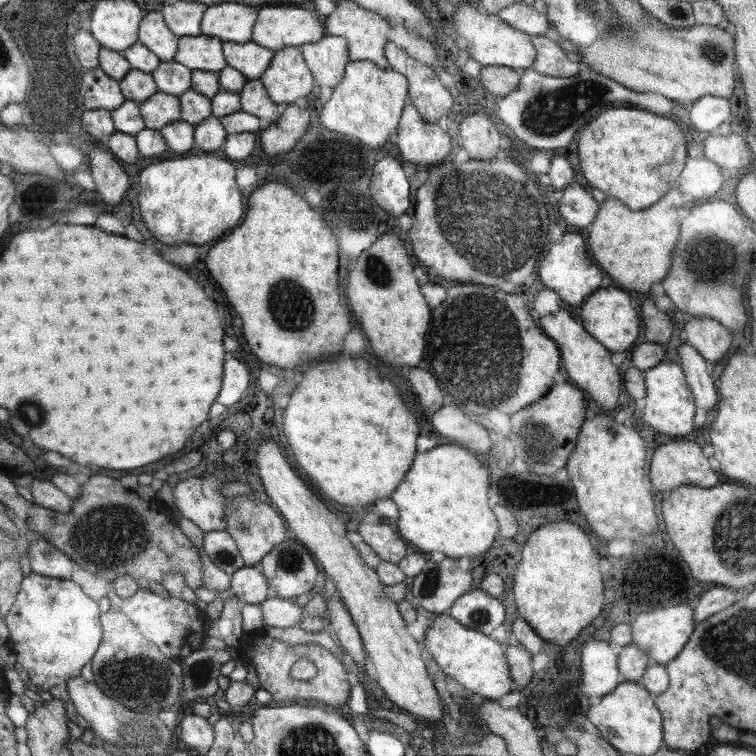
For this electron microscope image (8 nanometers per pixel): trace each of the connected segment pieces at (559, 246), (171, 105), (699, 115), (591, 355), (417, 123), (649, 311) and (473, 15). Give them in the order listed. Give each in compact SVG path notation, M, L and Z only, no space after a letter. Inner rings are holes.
M565 234L560 240L551 244L543 257L542 268L538 268L540 278L550 290L554 290L562 301L570 306L580 306L584 300L594 294L602 284L602 272L600 268L588 258L586 252L586 240L580 234Z
M158 91L140 104L141 116L146 128L160 130L181 120L181 102L178 96Z
M704 96L692 105L688 112L692 124L702 132L712 132L723 122L732 121L732 104L724 98Z
M558 310L556 314L548 314L538 321L548 335L558 344L562 351L562 361L566 365L568 376L572 382L578 384L584 392L590 394L590 398L604 411L616 409L618 396L622 390L622 378L618 368L610 362L610 350L593 337L585 328L582 328L568 310Z
M406 104L398 126L398 152L410 164L438 164L450 152L450 136L437 123L424 122L414 104Z
M646 300L640 308L642 308L641 317L642 322L644 322L646 340L659 345L666 345L666 342L674 334L674 326L672 326L672 320L668 318L668 314L658 310L652 300Z
M462 4L456 8L452 20L454 20L458 38L468 41L468 47L465 50L470 54L469 58L475 59L482 67L494 65L522 71L532 67L536 61L537 49L533 44L533 38L521 30L508 26L500 15L493 15L484 10L478 12L470 4Z

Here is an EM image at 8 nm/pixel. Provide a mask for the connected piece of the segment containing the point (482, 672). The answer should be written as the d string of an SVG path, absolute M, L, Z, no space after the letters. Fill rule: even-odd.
M442 613L430 621L430 629L426 631L426 639L422 644L432 654L440 670L462 684L465 691L486 700L498 700L510 692L513 677L509 661L504 658L504 652L500 650L500 642L488 638L485 633L476 632L454 617Z

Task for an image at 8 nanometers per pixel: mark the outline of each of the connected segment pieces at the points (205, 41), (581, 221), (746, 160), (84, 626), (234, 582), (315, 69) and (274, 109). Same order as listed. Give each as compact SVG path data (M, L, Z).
M184 36L178 43L174 61L191 70L219 73L228 66L224 42L210 36Z
M574 184L564 188L559 210L568 224L580 228L588 226L594 220L598 208L600 204L582 186Z
M710 136L704 142L704 156L708 160L720 164L722 168L738 170L742 166L747 168L752 163L752 151L744 136Z
M31 572L25 577L17 602L5 616L10 636L6 645L18 655L18 662L26 670L31 683L40 690L50 692L53 698L68 704L70 699L69 682L72 677L82 674L82 668L92 661L98 652L100 640L104 638L104 629L100 626L100 610L94 600L90 600L82 588L70 580L57 580Z
M244 566L231 575L230 590L240 601L259 605L266 600L268 584L256 566Z
M324 36L314 44L300 46L319 85L338 86L345 78L349 60L349 41L342 36Z
M261 79L248 80L239 93L243 112L256 116L264 124L269 124L280 118L281 106L269 96Z

